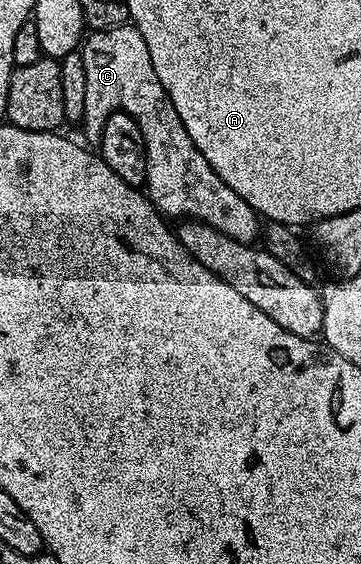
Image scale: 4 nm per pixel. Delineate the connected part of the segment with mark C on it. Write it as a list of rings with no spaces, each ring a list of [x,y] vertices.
[[[126,24],[108,30],[91,30],[82,43],[81,53],[85,60],[85,112],[81,129],[91,140],[98,139],[110,114],[120,110],[133,116],[137,128],[141,128],[141,136],[145,136],[148,171],[163,174],[163,190],[149,194],[160,215],[174,220],[201,220],[233,240],[254,243],[261,234],[260,215],[213,172],[209,160],[201,156],[197,144],[185,132],[177,108],[173,108],[161,80],[157,80],[153,56],[149,56],[145,36],[141,36],[138,28]]]

